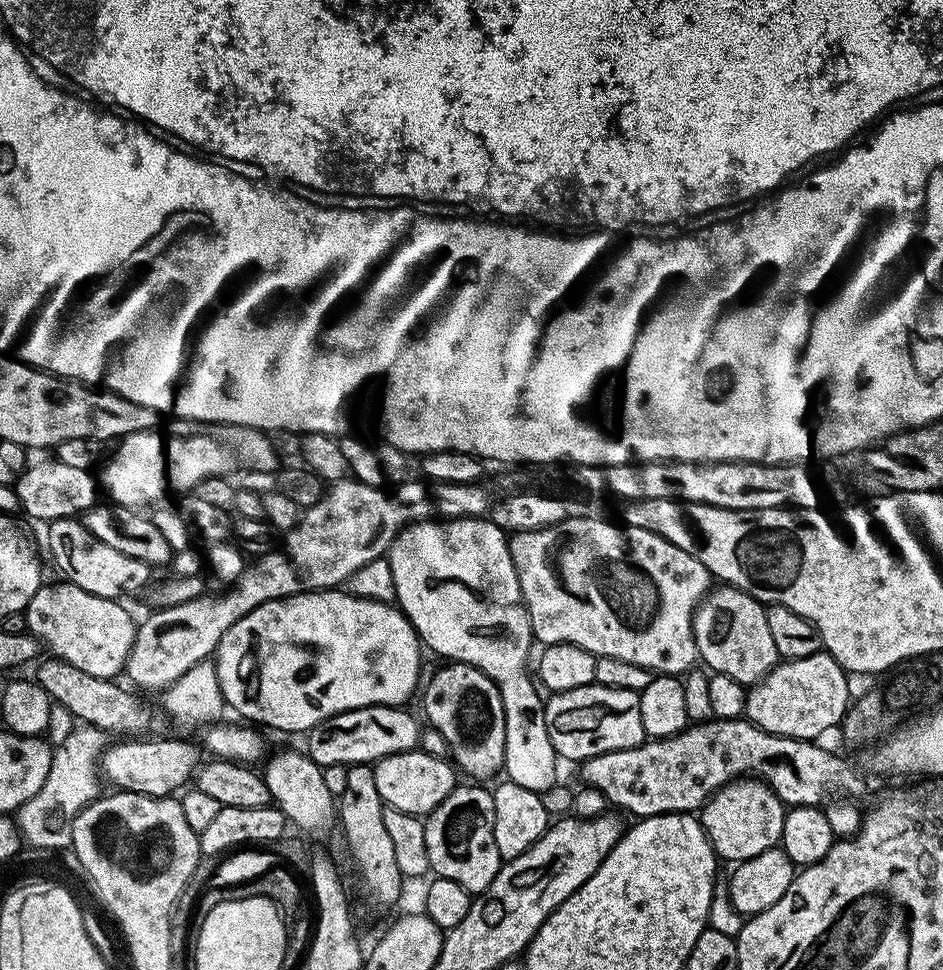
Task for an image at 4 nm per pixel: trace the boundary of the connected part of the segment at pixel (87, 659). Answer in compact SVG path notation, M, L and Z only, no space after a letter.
M67 582L52 585L41 583L40 589L30 598L24 609L24 626L26 632L40 640L43 647L55 659L70 662L78 666L85 674L94 674L94 678L116 680L125 671L128 655L134 646L138 627L137 621L123 608L120 600L98 598L82 586Z

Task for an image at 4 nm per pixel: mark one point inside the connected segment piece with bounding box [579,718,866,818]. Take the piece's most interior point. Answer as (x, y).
(679, 773)

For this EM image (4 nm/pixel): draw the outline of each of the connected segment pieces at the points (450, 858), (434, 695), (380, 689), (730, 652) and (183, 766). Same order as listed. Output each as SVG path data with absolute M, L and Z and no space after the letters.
M464 783L453 788L424 820L426 854L430 854L430 869L436 876L450 878L468 893L479 894L487 890L502 865L498 842L494 842L494 798L487 787Z
M448 662L437 667L430 684L422 688L422 694L427 723L436 728L442 738L446 738L451 763L468 775L465 777L476 782L488 782L484 780L503 769L506 718L500 691L490 677L469 664Z
M325 590L259 604L222 634L214 663L225 705L245 716L240 718L280 732L307 734L318 722L346 710L375 704L403 705L418 688L420 652L420 638L399 607L351 596L346 590Z
M716 587L701 600L692 616L697 657L705 660L715 674L726 674L734 678L734 682L745 686L757 684L778 663L774 637L770 634L770 625L766 623L765 605L737 588Z
M124 738L118 744L109 743L105 747L99 761L98 768L102 773L103 779L108 780L116 790L125 792L137 792L143 796L158 796L161 798L171 797L179 793L185 787L184 783L191 781L196 773L202 767L202 752L199 747L196 748L186 740L148 740L152 738Z

